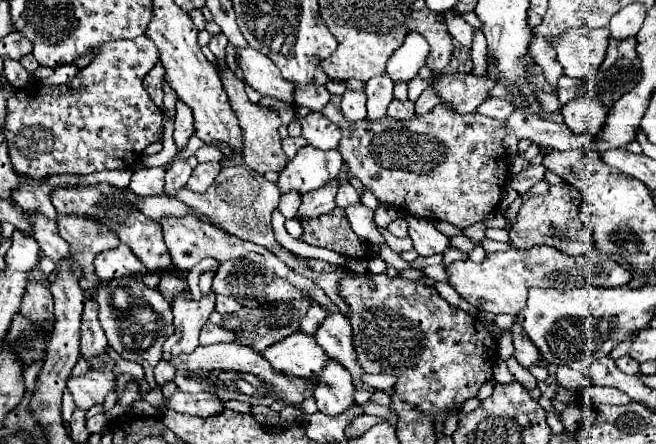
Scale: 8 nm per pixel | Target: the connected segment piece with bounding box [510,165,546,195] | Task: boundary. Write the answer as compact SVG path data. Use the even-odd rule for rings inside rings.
M538 165L538 167L530 167L526 171L522 171L520 175L516 175L514 179L510 179L510 187L514 187L520 195L526 195L546 173L546 167L544 165Z

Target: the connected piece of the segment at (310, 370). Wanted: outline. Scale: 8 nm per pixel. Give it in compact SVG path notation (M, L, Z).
M300 331L288 335L288 339L282 339L280 343L274 343L262 355L272 363L274 371L288 371L288 375L300 377L314 377L328 359L316 339Z

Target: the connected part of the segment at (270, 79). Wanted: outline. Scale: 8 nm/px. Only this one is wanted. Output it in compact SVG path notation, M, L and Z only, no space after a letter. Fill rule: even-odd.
M246 47L246 49L238 49L236 51L240 57L240 65L244 71L244 81L258 91L262 97L274 97L286 105L296 105L294 103L294 87L292 83L288 83L278 67L260 51Z

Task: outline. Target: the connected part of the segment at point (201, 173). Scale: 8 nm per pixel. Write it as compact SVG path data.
M208 161L208 163L198 163L198 167L192 171L190 179L188 179L188 189L190 191L198 191L198 193L204 193L212 181L216 179L216 175L220 173L220 163L216 161Z

